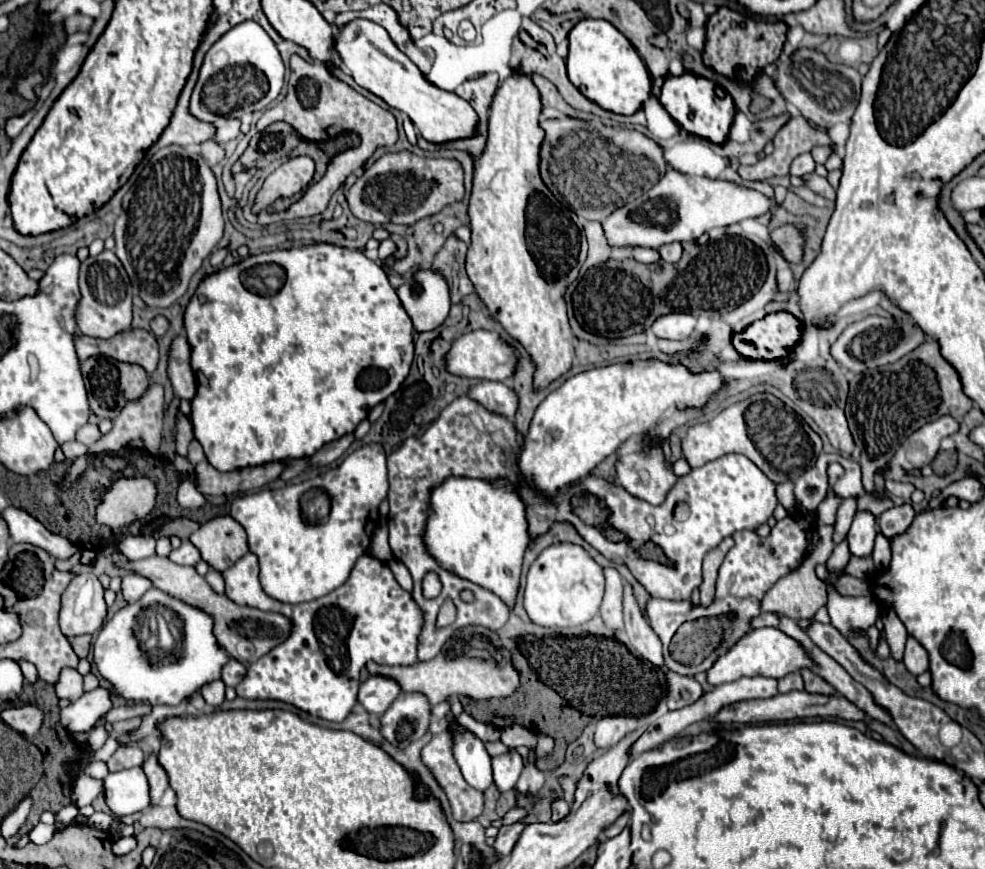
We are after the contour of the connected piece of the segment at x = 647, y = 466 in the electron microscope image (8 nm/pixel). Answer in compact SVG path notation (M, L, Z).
M640 448L618 456L616 480L632 496L658 506L666 500L670 488L674 488L678 476L668 468L662 448L650 448L650 452Z

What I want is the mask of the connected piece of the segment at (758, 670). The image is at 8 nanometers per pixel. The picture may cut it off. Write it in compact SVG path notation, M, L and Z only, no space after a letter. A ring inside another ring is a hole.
M758 628L746 634L728 654L720 656L718 662L706 672L708 682L714 686L720 686L724 682L734 682L742 676L772 676L782 678L792 672L800 672L802 668L814 670L814 660L806 656L806 648L798 644L792 636L786 636L786 632L778 632L778 628Z

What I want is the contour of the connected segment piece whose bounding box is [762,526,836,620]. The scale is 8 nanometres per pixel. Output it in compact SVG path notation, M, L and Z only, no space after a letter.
M820 526L818 528L818 544L816 544L816 550L812 554L808 554L802 562L802 566L788 574L786 578L780 578L764 596L762 600L762 610L764 612L778 612L778 614L784 614L784 616L790 616L792 620L800 620L800 618L814 618L814 614L818 612L818 608L826 606L828 602L828 584L822 582L818 576L816 576L816 566L818 564L826 564L826 560L830 558L832 550L834 550L834 540L832 540L832 534L834 534L834 528L832 526Z

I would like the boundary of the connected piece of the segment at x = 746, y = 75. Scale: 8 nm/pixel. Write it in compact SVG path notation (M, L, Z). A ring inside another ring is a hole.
M718 8L718 12L714 12L706 24L706 46L702 52L704 64L726 78L732 78L740 68L742 82L750 84L750 80L754 80L754 76L758 76L764 66L778 60L786 42L786 32L788 26L784 22L766 22L744 16L730 8Z

